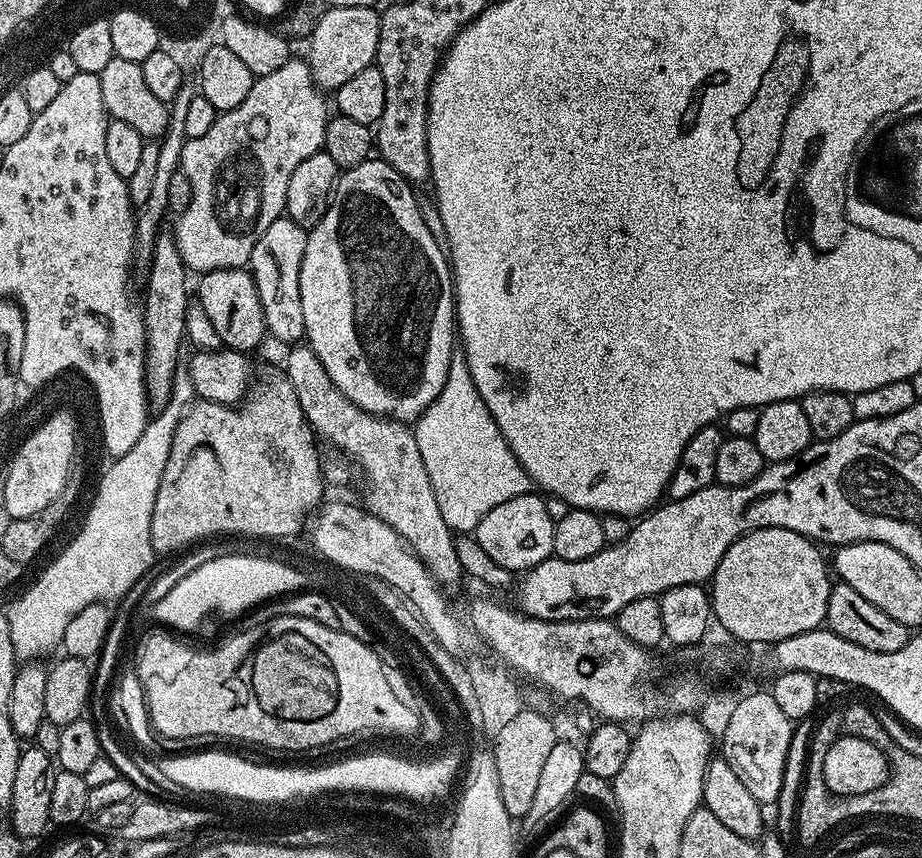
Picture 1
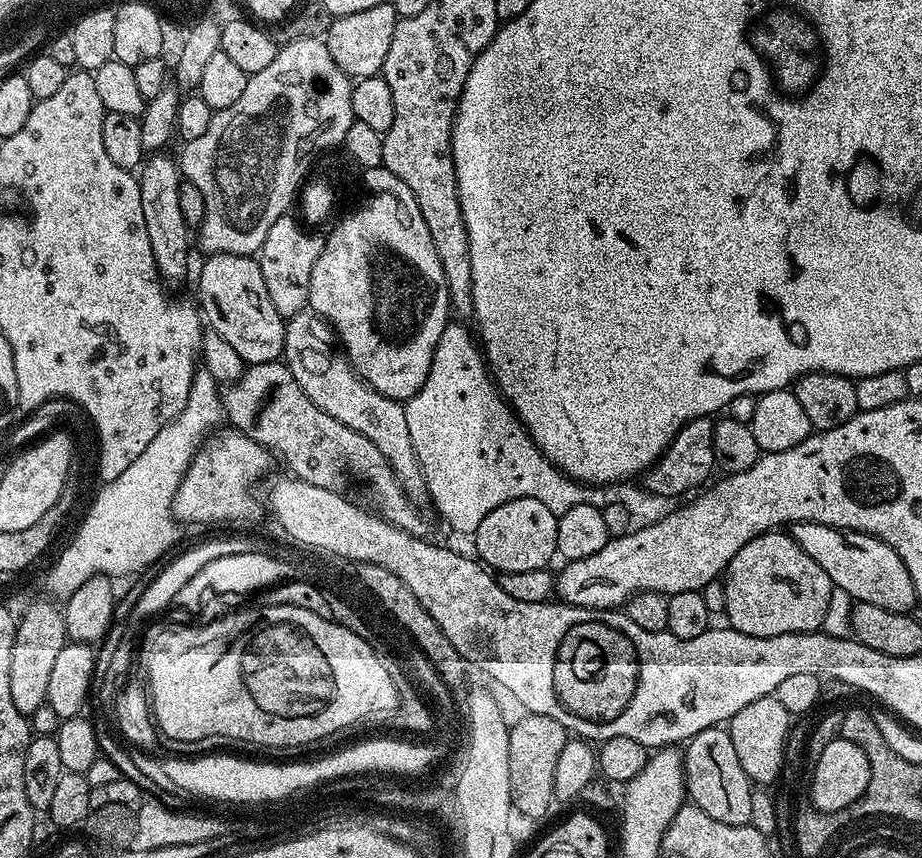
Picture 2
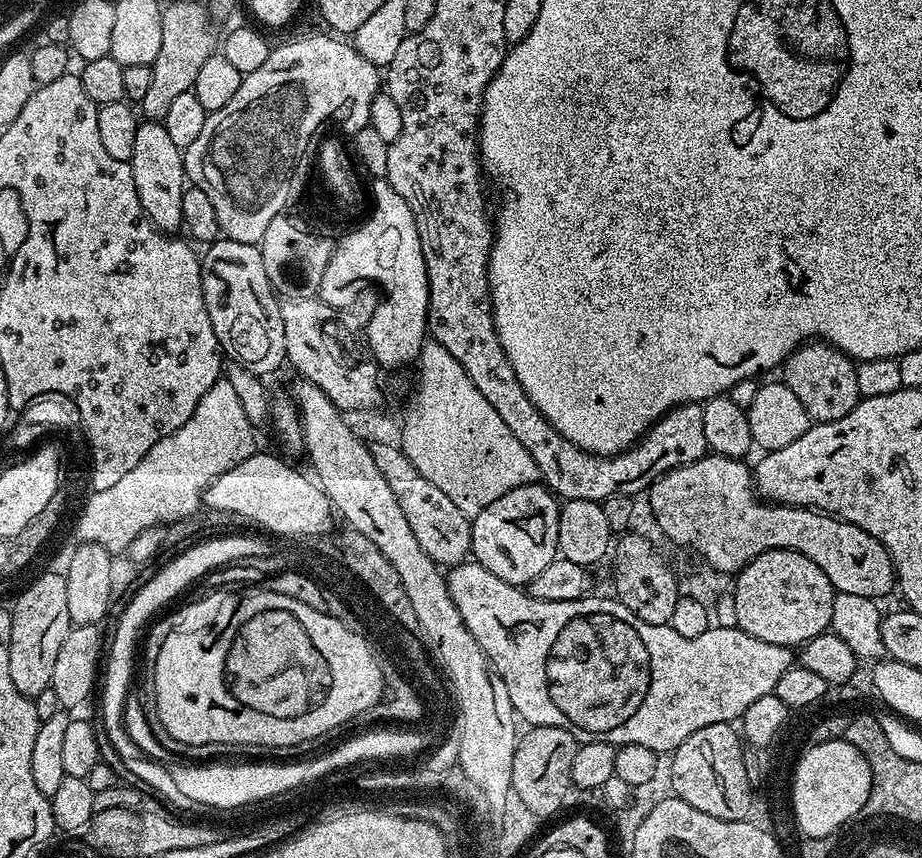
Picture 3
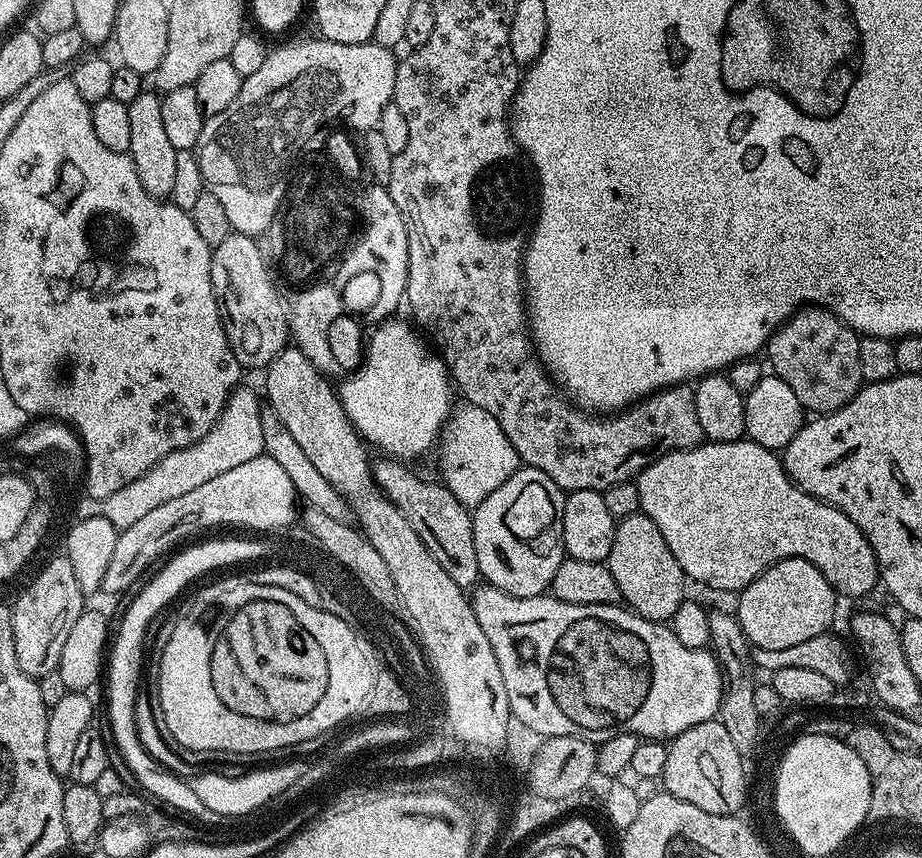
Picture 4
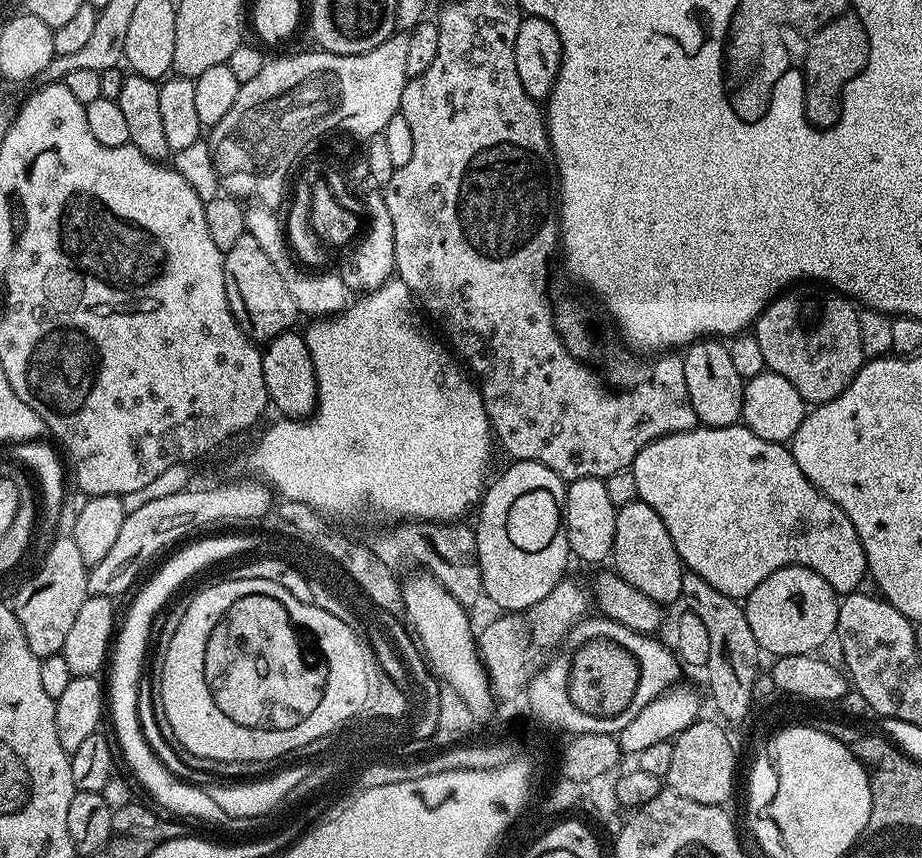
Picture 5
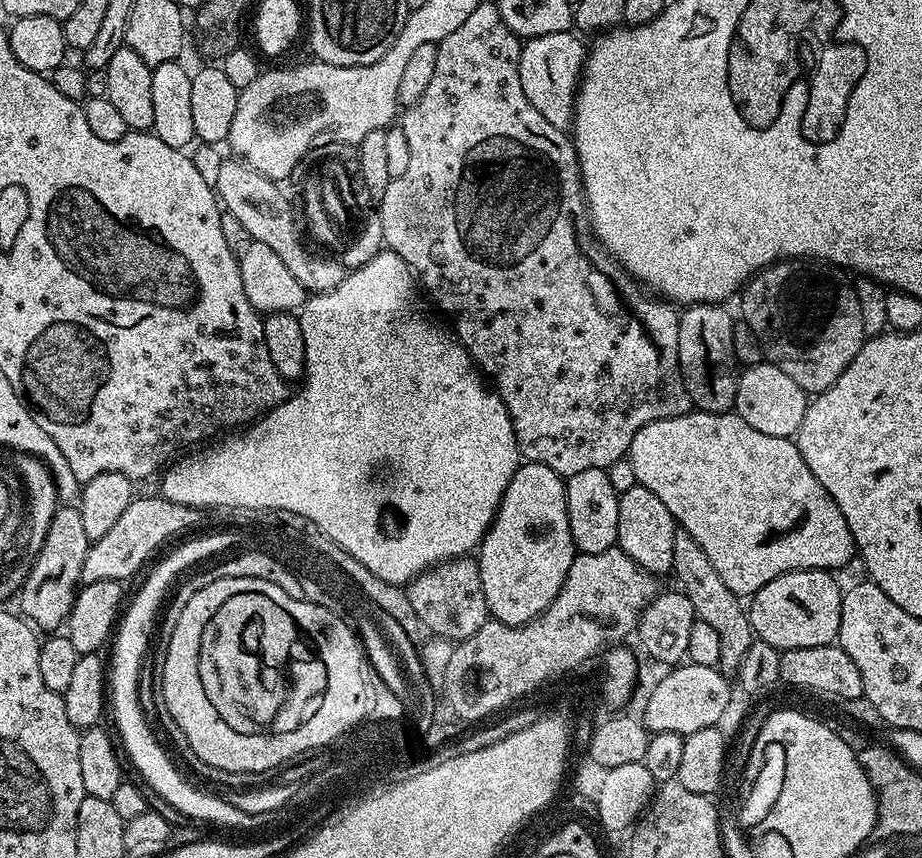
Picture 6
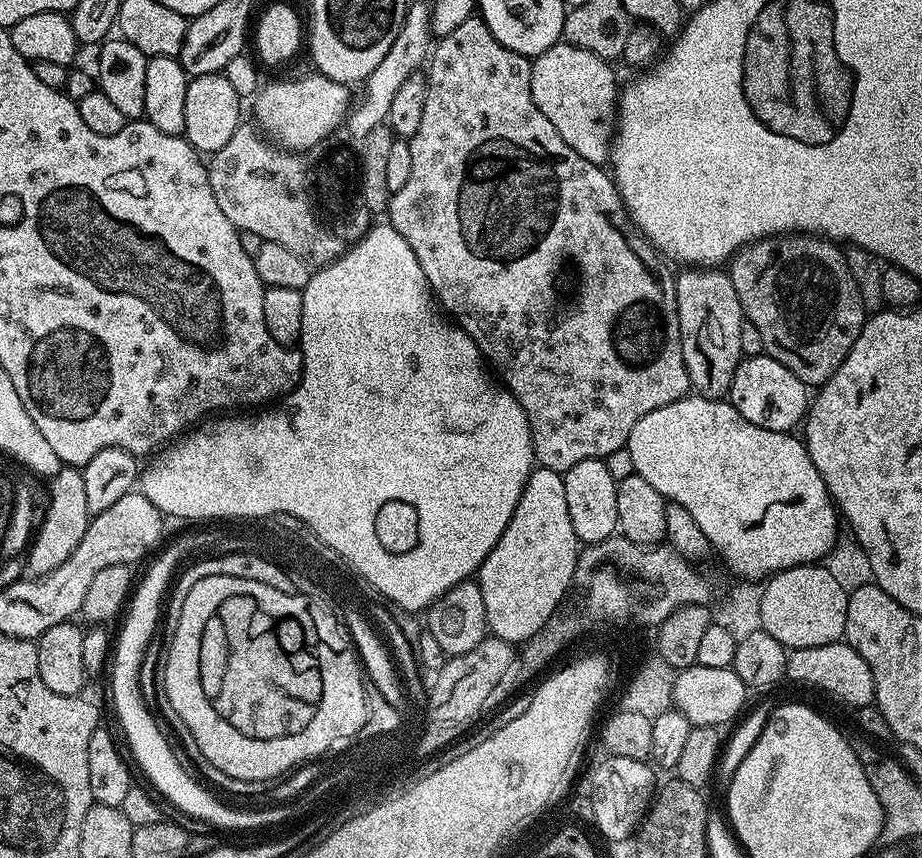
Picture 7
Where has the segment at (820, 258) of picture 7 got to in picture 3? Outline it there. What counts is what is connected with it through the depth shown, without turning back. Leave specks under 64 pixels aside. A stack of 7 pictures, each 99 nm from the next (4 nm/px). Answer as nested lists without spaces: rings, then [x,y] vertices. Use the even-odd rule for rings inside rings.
[[[809,342],[800,345],[783,362],[783,384],[792,391],[806,409],[812,424],[829,424],[846,418],[862,397],[858,390],[857,361],[827,342]]]

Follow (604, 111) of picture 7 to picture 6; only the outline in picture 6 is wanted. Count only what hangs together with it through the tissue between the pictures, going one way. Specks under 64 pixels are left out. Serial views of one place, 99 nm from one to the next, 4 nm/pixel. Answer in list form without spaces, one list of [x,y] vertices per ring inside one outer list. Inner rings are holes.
[[[575,31],[551,32],[541,36],[527,37],[520,45],[518,78],[522,78],[522,91],[546,122],[555,128],[567,129],[572,123],[576,102],[576,89],[584,71],[586,44]]]

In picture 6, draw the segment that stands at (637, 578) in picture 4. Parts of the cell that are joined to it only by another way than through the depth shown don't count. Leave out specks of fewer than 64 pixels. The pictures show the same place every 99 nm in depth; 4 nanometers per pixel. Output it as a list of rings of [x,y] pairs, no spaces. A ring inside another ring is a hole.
[[[636,483],[630,490],[620,493],[616,542],[639,568],[657,578],[663,577],[663,572],[671,573],[677,531],[678,525],[670,510],[666,510],[666,502],[661,502],[654,490],[646,490]]]

